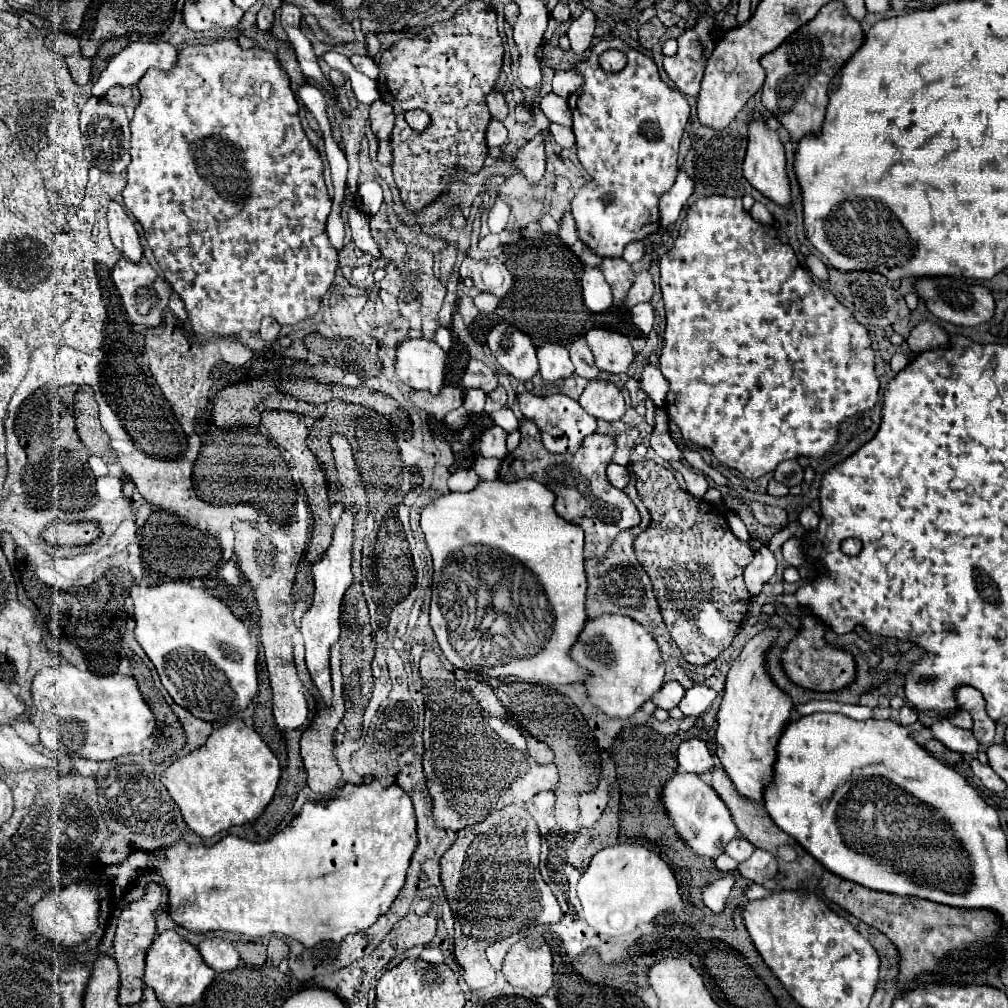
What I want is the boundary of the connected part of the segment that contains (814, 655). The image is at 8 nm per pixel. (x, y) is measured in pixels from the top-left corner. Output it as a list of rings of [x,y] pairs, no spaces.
[[[803,618],[799,636],[793,642],[789,642],[781,660],[787,676],[795,684],[809,690],[819,690],[819,692],[831,692],[831,690],[841,690],[849,686],[855,680],[855,672],[857,672],[853,654],[849,654],[847,650],[829,646],[825,642],[825,626],[815,618]]]

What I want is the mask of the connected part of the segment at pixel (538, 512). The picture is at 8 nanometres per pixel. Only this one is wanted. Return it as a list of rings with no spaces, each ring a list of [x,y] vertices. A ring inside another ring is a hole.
[[[479,480],[479,484],[477,484],[477,486],[475,486],[475,488],[473,488],[473,490],[471,490],[471,492],[463,492],[463,494],[461,494],[461,492],[449,492],[449,494],[445,494],[445,496],[441,496],[441,498],[437,498],[437,500],[433,500],[433,502],[431,502],[431,504],[429,504],[429,506],[425,506],[425,508],[423,508],[423,512],[421,512],[421,530],[423,530],[423,534],[425,534],[425,542],[427,542],[427,548],[429,548],[429,552],[431,552],[431,558],[433,558],[433,586],[431,586],[431,628],[433,628],[433,632],[435,632],[435,636],[437,636],[437,642],[439,642],[439,648],[441,648],[441,652],[443,652],[443,654],[445,654],[445,658],[447,658],[447,660],[449,660],[449,662],[451,662],[451,664],[453,664],[453,666],[455,666],[455,668],[461,668],[461,670],[467,670],[467,672],[477,672],[477,674],[483,674],[483,676],[487,676],[487,678],[499,678],[499,680],[505,680],[505,678],[513,678],[513,680],[519,680],[519,682],[533,682],[533,684],[545,684],[545,682],[549,682],[549,684],[583,684],[583,682],[585,682],[585,680],[587,680],[587,678],[589,678],[589,670],[585,670],[585,668],[581,668],[581,666],[579,666],[579,664],[575,664],[575,660],[573,660],[573,658],[571,658],[571,656],[569,656],[569,652],[571,652],[571,648],[573,648],[573,644],[575,644],[575,642],[577,642],[577,636],[579,636],[579,634],[581,634],[581,628],[583,628],[583,626],[585,626],[585,620],[589,620],[589,618],[587,618],[587,610],[585,610],[585,592],[587,592],[587,576],[585,576],[585,566],[583,566],[583,532],[581,532],[581,528],[577,528],[577,526],[575,526],[575,524],[569,524],[569,522],[567,522],[567,520],[561,520],[561,516],[557,516],[557,512],[555,512],[555,510],[553,510],[553,502],[555,502],[555,496],[553,496],[553,492],[549,492],[549,490],[547,490],[547,488],[545,488],[545,486],[543,486],[543,484],[541,484],[541,482],[535,482],[535,480],[519,480],[519,482],[503,482],[503,480]],[[477,584],[481,584],[481,586],[483,586],[483,584],[487,584],[487,586],[485,586],[485,588],[483,588],[483,590],[487,590],[487,592],[489,592],[489,598],[487,598],[487,600],[485,600],[485,602],[487,602],[487,604],[489,604],[489,606],[491,606],[491,608],[489,608],[489,616],[481,616],[481,592],[479,592],[479,594],[477,594],[477,592],[475,592],[475,590],[473,590],[473,588],[477,588]],[[497,608],[517,608],[517,612],[513,612],[513,614],[511,614],[511,618],[507,618],[507,616],[505,616],[505,614],[499,614],[499,612],[497,612]]]

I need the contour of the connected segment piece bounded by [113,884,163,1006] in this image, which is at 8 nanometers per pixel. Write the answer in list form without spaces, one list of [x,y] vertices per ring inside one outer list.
[[[151,884],[147,888],[147,894],[137,900],[131,902],[123,908],[119,922],[117,922],[117,934],[115,934],[115,942],[113,942],[113,958],[119,966],[121,972],[121,988],[119,988],[119,1006],[125,1004],[137,1004],[143,1000],[143,970],[145,970],[145,956],[147,956],[147,948],[151,946],[153,938],[155,938],[155,916],[153,912],[159,908],[163,898],[163,888],[159,884]]]

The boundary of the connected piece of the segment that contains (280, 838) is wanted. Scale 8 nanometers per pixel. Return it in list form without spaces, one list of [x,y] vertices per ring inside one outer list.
[[[367,780],[363,784],[351,784],[345,782],[337,794],[329,800],[319,800],[319,802],[305,802],[301,808],[301,814],[279,834],[275,834],[271,840],[265,842],[249,842],[243,840],[239,836],[225,836],[223,840],[219,840],[213,846],[205,846],[205,844],[197,844],[191,846],[185,840],[177,840],[173,846],[165,848],[163,858],[153,856],[149,858],[145,868],[137,868],[131,878],[129,878],[129,886],[135,886],[135,882],[143,876],[143,874],[157,874],[161,878],[161,884],[167,888],[167,906],[169,906],[169,916],[173,918],[175,924],[187,928],[189,932],[199,932],[199,934],[207,934],[213,930],[221,930],[221,932],[231,932],[231,934],[247,934],[251,938],[255,936],[287,936],[287,938],[295,938],[299,940],[303,946],[311,948],[323,940],[333,940],[339,942],[343,940],[347,934],[357,934],[361,930],[371,928],[379,916],[383,916],[391,904],[395,902],[395,898],[399,896],[403,884],[405,884],[405,876],[407,876],[407,868],[411,864],[413,852],[417,848],[419,840],[417,840],[417,820],[415,820],[415,810],[413,810],[413,802],[409,798],[409,794],[405,794],[405,790],[399,788],[399,784],[381,784],[379,780]]]

